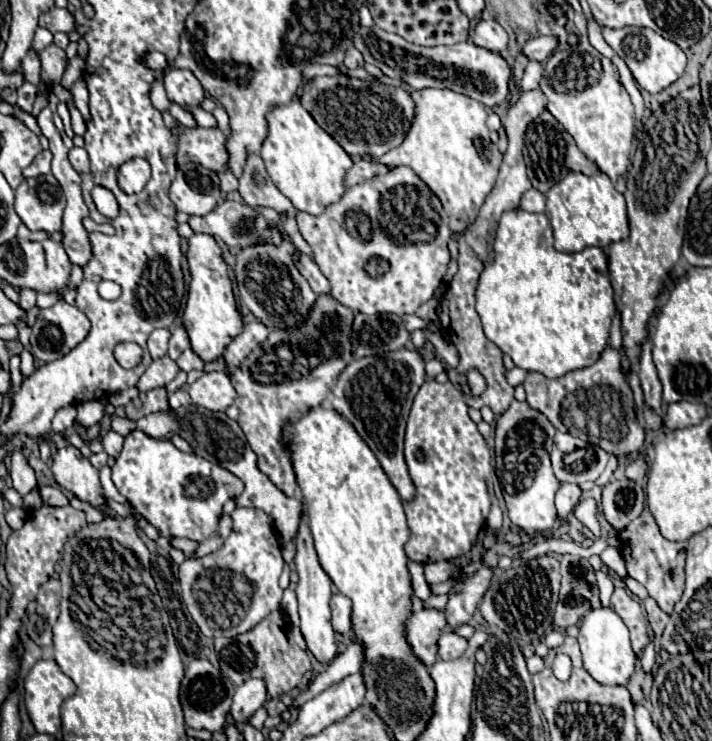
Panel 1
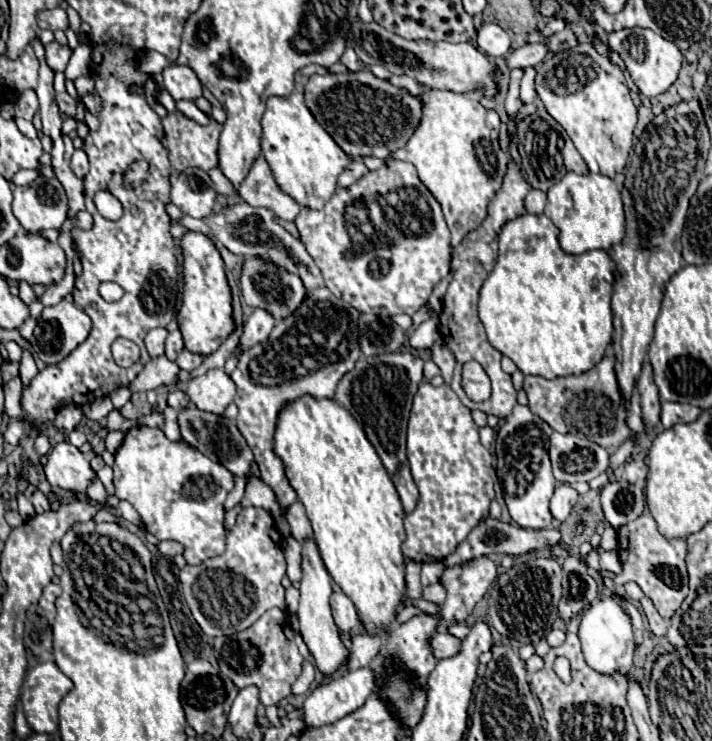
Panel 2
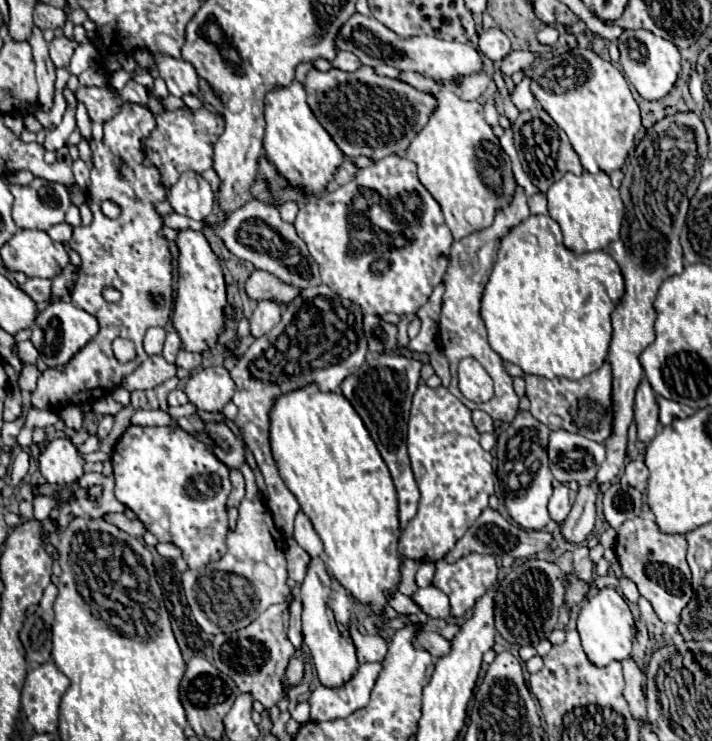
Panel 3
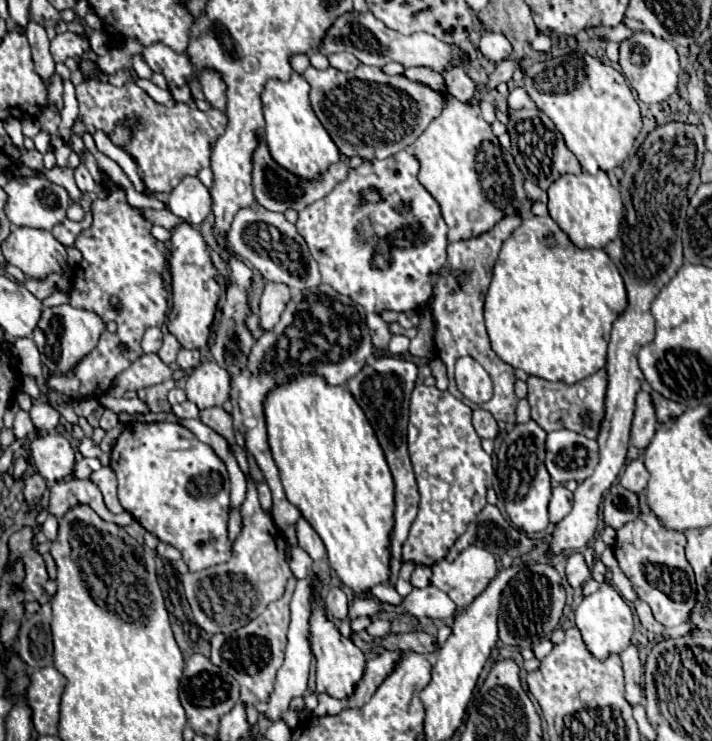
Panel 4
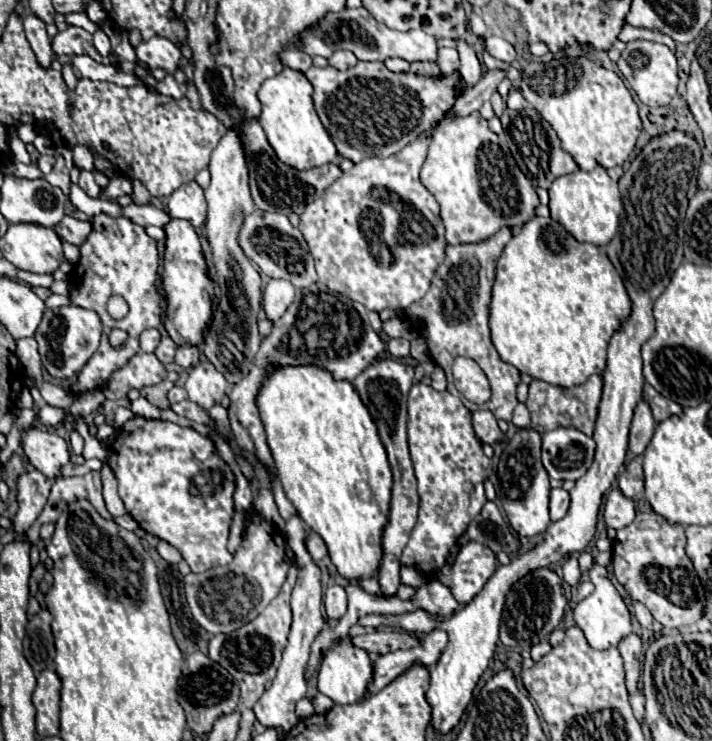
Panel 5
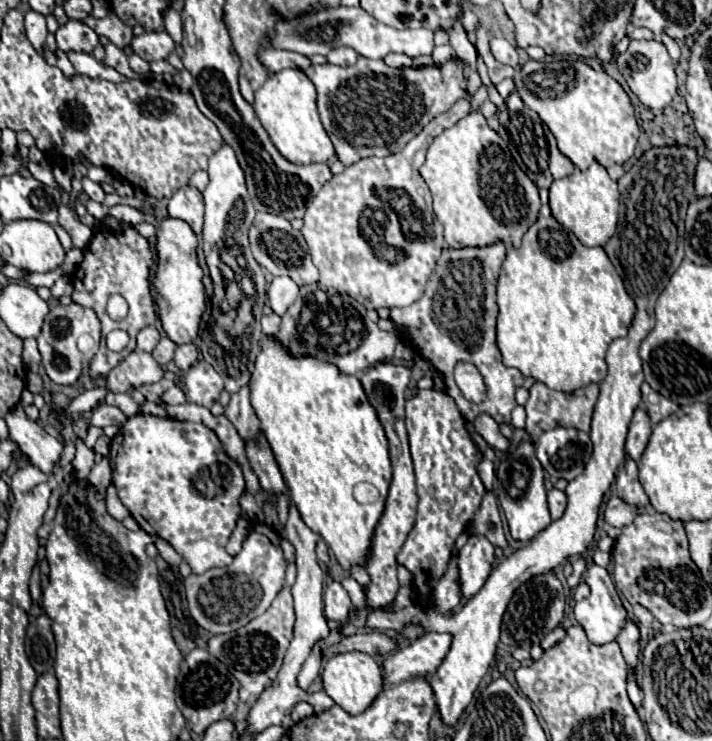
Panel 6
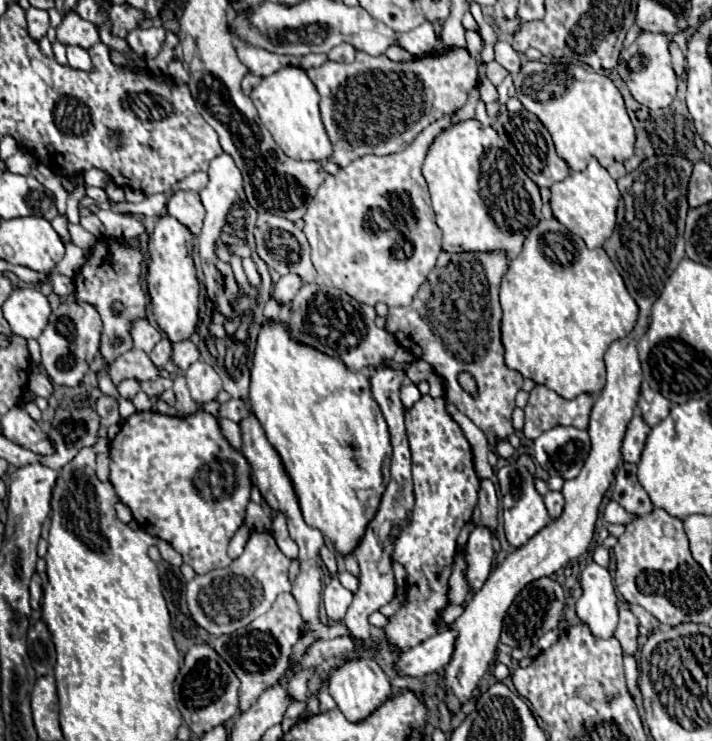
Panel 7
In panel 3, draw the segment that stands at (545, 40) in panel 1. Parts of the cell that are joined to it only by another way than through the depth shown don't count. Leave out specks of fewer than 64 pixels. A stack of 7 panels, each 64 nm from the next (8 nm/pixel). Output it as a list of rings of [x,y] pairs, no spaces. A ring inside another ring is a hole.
[[[526,50],[510,52],[510,54],[502,60],[500,70],[502,70],[504,76],[512,76],[512,74],[518,72],[518,70],[524,70],[524,72],[526,72],[526,70],[532,66],[534,60],[536,60],[536,54],[532,54],[532,52],[526,52]]]

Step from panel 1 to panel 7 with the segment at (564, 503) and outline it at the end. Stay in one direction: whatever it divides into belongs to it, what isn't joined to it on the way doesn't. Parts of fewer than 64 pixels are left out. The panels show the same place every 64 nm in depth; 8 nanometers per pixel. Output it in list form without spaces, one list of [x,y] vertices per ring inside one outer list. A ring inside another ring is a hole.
[[[548,492],[548,494],[544,496],[544,506],[546,506],[546,510],[548,510],[550,520],[558,518],[558,516],[562,514],[562,508],[564,508],[564,498],[562,498],[562,494],[560,494],[560,492]]]

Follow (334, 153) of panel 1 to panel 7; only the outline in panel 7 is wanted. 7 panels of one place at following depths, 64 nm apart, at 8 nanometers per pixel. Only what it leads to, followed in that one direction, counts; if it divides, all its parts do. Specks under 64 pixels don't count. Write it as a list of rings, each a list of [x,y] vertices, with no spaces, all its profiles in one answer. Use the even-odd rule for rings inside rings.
[[[286,66],[278,72],[262,78],[262,82],[252,88],[250,98],[260,114],[264,126],[272,132],[278,146],[286,156],[294,160],[324,160],[332,154],[332,144],[320,120],[320,94],[310,82],[308,74],[298,66]]]

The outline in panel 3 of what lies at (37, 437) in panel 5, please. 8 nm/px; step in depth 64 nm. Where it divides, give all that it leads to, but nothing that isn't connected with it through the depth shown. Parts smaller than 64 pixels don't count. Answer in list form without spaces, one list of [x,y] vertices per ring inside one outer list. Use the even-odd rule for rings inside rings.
[[[68,438],[46,440],[46,446],[38,454],[38,468],[52,486],[74,484],[82,472],[84,460]]]

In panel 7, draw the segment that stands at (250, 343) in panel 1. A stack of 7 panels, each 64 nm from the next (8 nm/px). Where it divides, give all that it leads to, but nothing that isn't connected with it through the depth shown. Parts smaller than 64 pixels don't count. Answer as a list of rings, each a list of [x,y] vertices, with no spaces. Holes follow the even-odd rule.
[[[288,274],[288,276],[282,276],[282,278],[276,282],[272,296],[274,296],[280,304],[286,304],[286,302],[290,302],[290,300],[296,296],[296,292],[298,292],[302,286],[304,286],[304,280],[302,280],[300,276]]]

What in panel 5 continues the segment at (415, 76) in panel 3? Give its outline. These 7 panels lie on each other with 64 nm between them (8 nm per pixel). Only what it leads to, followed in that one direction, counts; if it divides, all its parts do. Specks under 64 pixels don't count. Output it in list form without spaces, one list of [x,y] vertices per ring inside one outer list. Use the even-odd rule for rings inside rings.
[[[424,61],[413,62],[410,65],[410,72],[423,76],[438,76],[441,71],[436,63]]]

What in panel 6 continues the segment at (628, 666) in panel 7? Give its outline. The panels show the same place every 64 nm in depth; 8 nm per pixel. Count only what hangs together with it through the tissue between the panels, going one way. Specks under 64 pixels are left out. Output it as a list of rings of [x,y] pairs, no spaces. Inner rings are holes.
[[[630,670],[630,674],[628,674],[628,696],[630,696],[632,704],[636,706],[636,710],[638,710],[640,702],[642,702],[642,690],[640,690],[640,688],[638,688],[638,684],[636,684],[634,670]]]

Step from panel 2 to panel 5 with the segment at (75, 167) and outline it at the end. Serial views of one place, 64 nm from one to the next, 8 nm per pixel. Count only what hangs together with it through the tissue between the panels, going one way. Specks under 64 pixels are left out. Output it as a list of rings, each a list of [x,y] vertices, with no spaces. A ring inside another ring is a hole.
[[[80,172],[80,180],[78,180],[78,186],[90,196],[90,198],[100,198],[100,186],[94,182],[94,176],[92,172]]]

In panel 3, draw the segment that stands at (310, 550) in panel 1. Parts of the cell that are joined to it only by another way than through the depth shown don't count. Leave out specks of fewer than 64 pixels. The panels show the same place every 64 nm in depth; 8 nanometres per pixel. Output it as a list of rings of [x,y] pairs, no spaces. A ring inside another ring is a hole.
[[[312,558],[308,566],[306,580],[302,582],[302,632],[304,632],[304,644],[308,646],[308,652],[314,660],[314,668],[318,674],[318,680],[326,688],[340,688],[344,686],[356,672],[358,672],[358,654],[356,646],[350,644],[346,638],[342,638],[338,624],[334,620],[332,610],[328,608],[326,600],[330,594],[330,576],[326,570],[326,564],[322,558]]]

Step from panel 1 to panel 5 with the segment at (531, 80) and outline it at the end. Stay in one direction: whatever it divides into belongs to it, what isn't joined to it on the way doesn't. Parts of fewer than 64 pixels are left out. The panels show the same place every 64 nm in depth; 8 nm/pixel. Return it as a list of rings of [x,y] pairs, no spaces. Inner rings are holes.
[[[511,90],[506,102],[507,107],[510,110],[519,111],[528,106],[528,104],[526,104],[526,100],[524,100],[524,96],[522,96],[518,90]]]

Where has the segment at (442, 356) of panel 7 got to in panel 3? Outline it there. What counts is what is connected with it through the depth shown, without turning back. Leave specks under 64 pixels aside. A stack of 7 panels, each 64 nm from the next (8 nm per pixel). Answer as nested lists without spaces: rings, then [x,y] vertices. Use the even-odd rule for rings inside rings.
[[[518,188],[516,198],[508,206],[508,210],[500,210],[500,214],[496,214],[492,226],[488,226],[488,228],[484,228],[484,230],[480,230],[476,234],[470,234],[470,236],[466,236],[466,238],[452,244],[450,264],[448,264],[448,270],[446,270],[444,280],[442,280],[446,290],[444,290],[444,296],[442,296],[442,310],[440,310],[440,334],[444,338],[444,348],[442,350],[444,350],[444,354],[446,354],[448,362],[450,362],[450,372],[452,372],[452,382],[450,382],[448,390],[460,402],[464,402],[470,410],[480,408],[480,410],[488,412],[494,420],[502,420],[502,422],[512,422],[516,418],[516,414],[518,414],[518,396],[516,396],[516,392],[512,388],[512,376],[502,366],[502,358],[488,346],[484,320],[480,318],[480,298],[482,298],[484,286],[488,282],[490,270],[494,266],[494,258],[496,258],[498,246],[500,246],[500,240],[528,216],[530,216],[530,210],[528,210],[528,204],[526,204],[524,190]],[[466,356],[476,358],[486,368],[486,372],[490,374],[490,378],[496,384],[494,386],[494,398],[490,402],[486,402],[486,404],[474,404],[474,402],[466,400],[462,396],[462,392],[458,390],[456,366]]]

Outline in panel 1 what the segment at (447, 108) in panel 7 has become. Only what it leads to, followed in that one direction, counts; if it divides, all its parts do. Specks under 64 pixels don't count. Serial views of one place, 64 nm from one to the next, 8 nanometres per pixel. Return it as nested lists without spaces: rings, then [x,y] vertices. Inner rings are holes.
[[[322,76],[304,84],[300,96],[304,108],[314,116],[350,156],[382,156],[400,146],[414,122],[416,104],[402,88],[386,86],[378,80],[366,80],[366,86],[356,86],[346,76]]]

